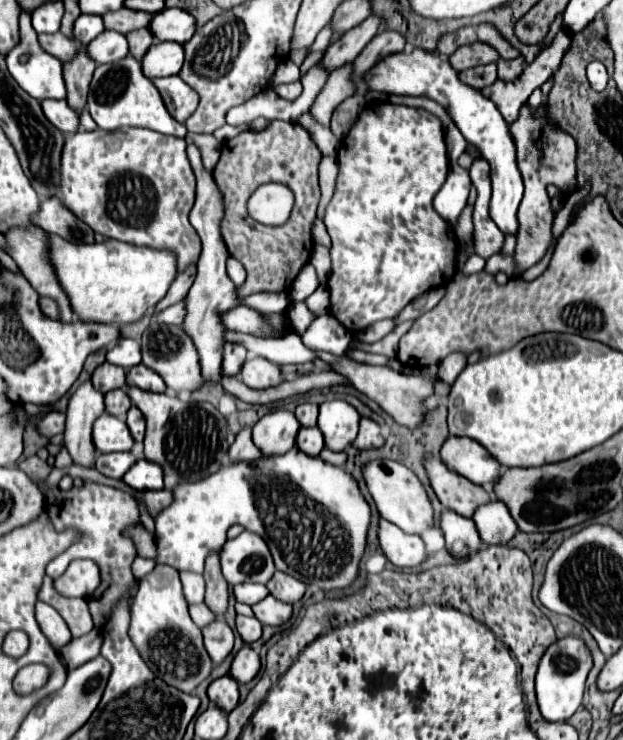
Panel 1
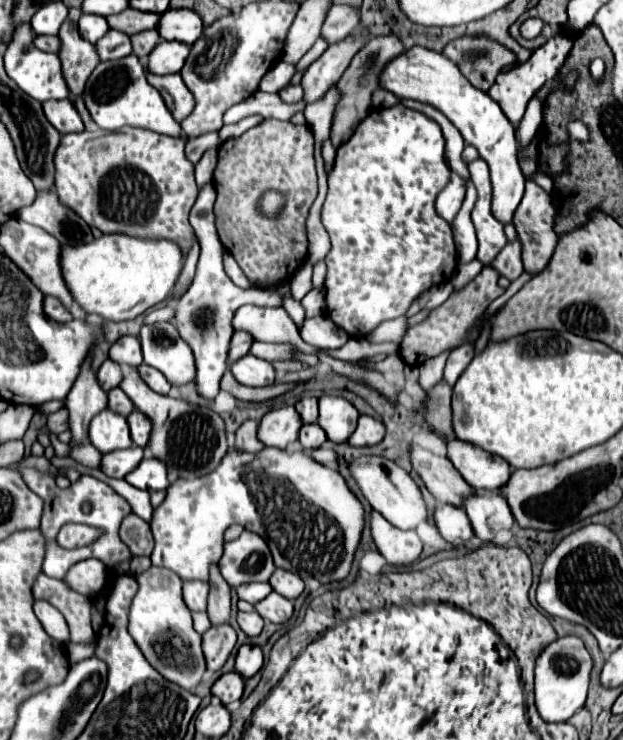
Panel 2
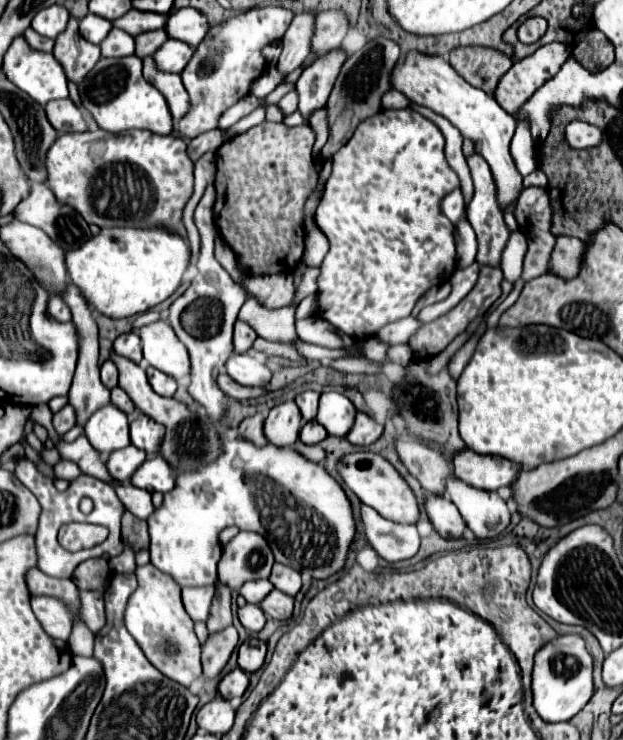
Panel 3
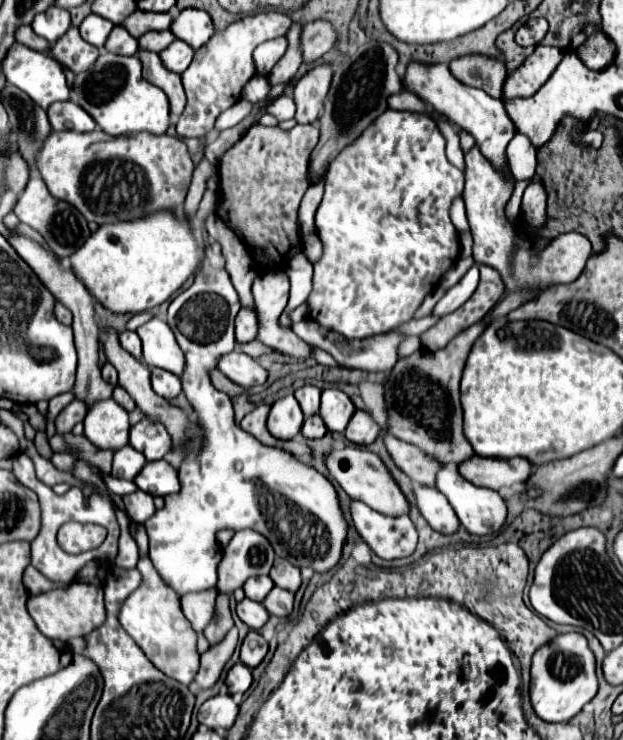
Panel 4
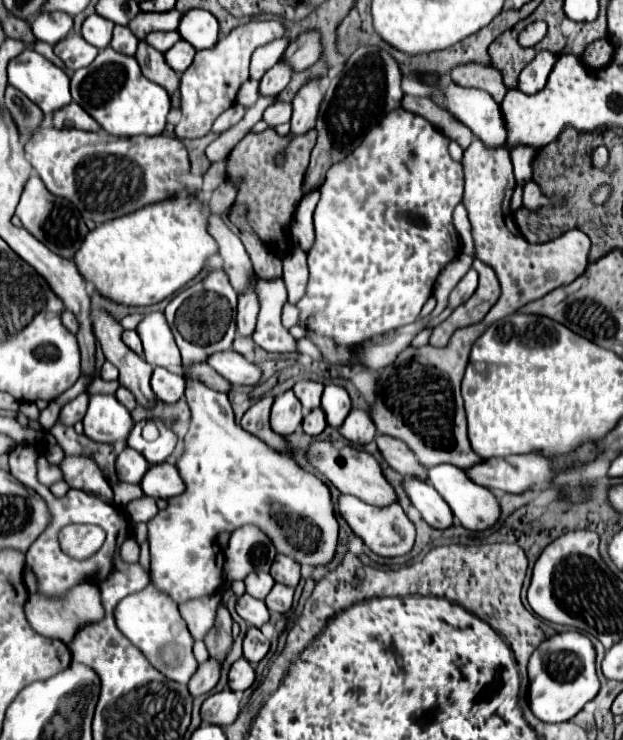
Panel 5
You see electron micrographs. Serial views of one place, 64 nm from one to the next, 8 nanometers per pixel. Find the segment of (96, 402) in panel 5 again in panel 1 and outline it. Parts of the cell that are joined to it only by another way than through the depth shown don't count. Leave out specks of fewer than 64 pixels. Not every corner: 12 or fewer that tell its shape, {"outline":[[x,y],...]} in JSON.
{"outline":[[104,412],[92,430],[98,452],[132,450],[124,420]]}

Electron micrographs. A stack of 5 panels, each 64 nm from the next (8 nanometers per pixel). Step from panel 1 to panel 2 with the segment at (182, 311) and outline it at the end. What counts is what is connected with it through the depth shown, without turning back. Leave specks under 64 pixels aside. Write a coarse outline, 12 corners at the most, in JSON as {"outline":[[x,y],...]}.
{"outline":[[174,308],[154,310],[144,318],[144,324],[171,322]]}

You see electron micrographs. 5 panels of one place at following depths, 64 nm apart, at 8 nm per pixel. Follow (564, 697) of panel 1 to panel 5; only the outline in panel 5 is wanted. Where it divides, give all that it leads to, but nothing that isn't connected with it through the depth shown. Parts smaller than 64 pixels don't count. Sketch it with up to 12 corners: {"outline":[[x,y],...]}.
{"outline":[[554,634],[528,662],[530,710],[568,722],[600,688],[588,636]]}

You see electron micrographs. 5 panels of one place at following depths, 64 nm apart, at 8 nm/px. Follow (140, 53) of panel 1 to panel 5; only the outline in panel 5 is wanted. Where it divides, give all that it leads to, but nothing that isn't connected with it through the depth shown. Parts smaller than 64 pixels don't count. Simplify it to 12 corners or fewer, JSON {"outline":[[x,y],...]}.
{"outline":[[152,32],[146,36],[150,46],[170,50],[178,40],[178,32]]}

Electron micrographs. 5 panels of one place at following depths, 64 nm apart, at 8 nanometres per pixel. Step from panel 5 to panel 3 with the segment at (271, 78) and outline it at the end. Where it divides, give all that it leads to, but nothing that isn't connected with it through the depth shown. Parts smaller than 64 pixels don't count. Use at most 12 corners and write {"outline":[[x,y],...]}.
{"outline":[[312,12],[296,14],[276,64],[284,76],[310,54]]}

